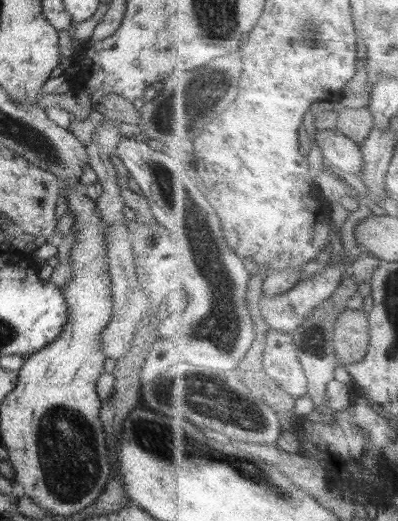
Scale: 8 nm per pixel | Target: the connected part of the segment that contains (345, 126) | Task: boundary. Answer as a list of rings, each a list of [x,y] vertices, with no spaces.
[[[369,105],[361,109],[344,107],[339,114],[339,118],[338,129],[360,145],[363,145],[376,128],[376,118]]]

